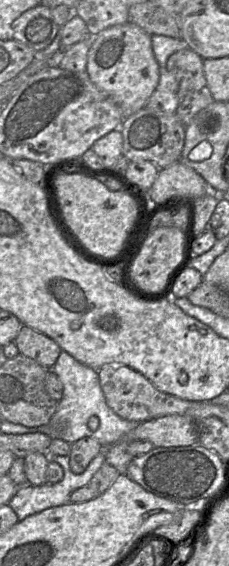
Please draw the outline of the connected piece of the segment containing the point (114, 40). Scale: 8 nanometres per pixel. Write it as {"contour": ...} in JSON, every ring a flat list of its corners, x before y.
{"contour":[[126,22,102,30,90,41,86,71,97,88,120,108,123,119,144,108,159,83,151,37,139,26]]}

